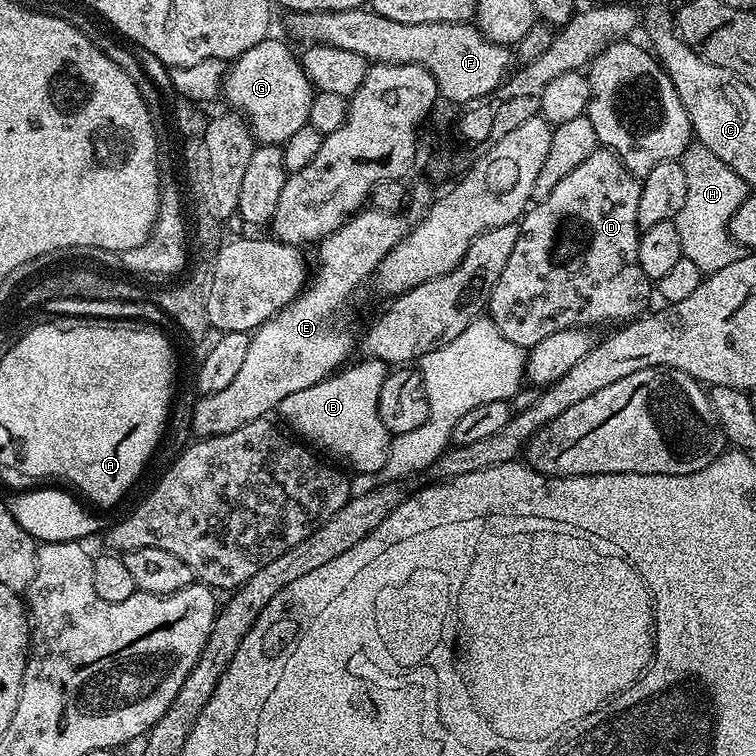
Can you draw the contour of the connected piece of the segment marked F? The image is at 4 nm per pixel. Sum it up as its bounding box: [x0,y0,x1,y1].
[285,7,514,106]

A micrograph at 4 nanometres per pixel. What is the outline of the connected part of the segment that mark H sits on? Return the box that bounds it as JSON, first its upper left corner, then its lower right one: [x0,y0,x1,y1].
[674,142,750,274]

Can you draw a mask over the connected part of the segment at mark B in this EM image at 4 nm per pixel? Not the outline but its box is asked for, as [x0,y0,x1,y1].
[278,358,390,474]

